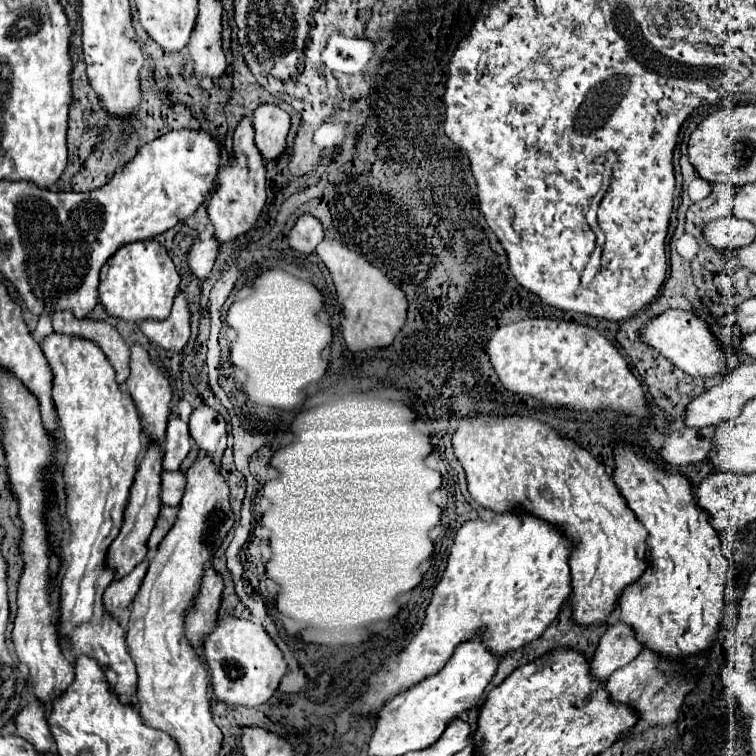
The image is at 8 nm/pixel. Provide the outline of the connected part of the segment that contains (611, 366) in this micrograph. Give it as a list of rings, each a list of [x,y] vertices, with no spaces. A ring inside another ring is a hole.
[[[522,319],[498,327],[488,341],[490,361],[502,381],[502,385],[514,393],[526,393],[542,399],[546,405],[568,405],[584,411],[592,409],[612,409],[634,415],[638,419],[648,417],[646,399],[640,381],[628,369],[620,351],[598,331],[566,321],[552,319]]]

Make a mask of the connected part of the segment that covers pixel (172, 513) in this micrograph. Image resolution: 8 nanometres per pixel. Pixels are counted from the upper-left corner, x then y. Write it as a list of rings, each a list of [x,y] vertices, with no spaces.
[[[162,507],[160,511],[160,517],[156,519],[156,527],[148,539],[148,559],[154,557],[160,541],[164,539],[164,535],[170,531],[170,527],[174,525],[174,519],[178,515],[178,507]]]

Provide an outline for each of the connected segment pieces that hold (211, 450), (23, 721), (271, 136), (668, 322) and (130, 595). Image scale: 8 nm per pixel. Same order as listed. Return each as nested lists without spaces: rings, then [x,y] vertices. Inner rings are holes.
[[[198,405],[190,415],[190,435],[202,451],[220,463],[226,449],[226,421],[216,409]]]
[[[32,701],[24,709],[20,709],[20,713],[16,715],[16,727],[18,727],[18,735],[30,741],[38,753],[50,753],[56,749],[54,737],[46,721],[44,703]]]
[[[262,105],[256,109],[256,113],[252,115],[252,127],[254,127],[254,143],[256,147],[260,149],[260,155],[266,159],[266,161],[276,161],[280,157],[284,157],[286,153],[286,137],[288,137],[288,131],[290,131],[290,117],[286,111],[282,111],[280,107],[276,105]]]
[[[670,309],[658,317],[654,317],[644,329],[642,329],[642,341],[660,351],[668,361],[672,361],[678,369],[686,371],[686,375],[712,379],[722,375],[726,369],[734,369],[740,361],[736,357],[734,349],[724,349],[718,339],[712,335],[708,323],[700,319],[692,311],[682,309]]]
[[[144,559],[140,565],[136,565],[136,569],[132,573],[128,573],[124,579],[120,581],[112,581],[108,585],[108,589],[104,591],[102,603],[104,603],[104,611],[108,611],[112,617],[118,617],[134,599],[134,595],[140,589],[140,583],[146,575],[148,569],[148,561]]]

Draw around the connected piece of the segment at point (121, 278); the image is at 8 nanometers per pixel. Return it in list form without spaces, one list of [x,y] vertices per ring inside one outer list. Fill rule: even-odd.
[[[154,239],[136,241],[120,247],[112,259],[106,261],[100,273],[100,301],[108,315],[124,321],[140,323],[144,319],[166,319],[172,309],[172,301],[180,289],[180,275],[168,255],[168,251]]]

